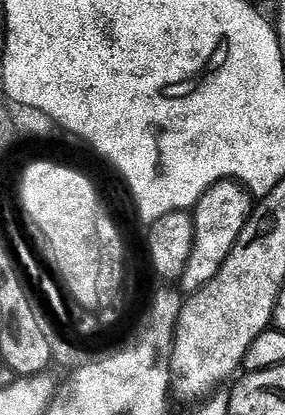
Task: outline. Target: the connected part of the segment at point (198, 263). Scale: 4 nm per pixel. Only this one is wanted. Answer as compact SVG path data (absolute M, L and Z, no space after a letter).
M233 180L217 182L208 193L202 196L206 202L199 200L197 206L193 207L192 210L194 243L190 259L187 260L180 279L180 286L183 286L181 289L187 295L197 293L220 272L221 266L228 260L229 254L233 252L256 206L250 191Z

